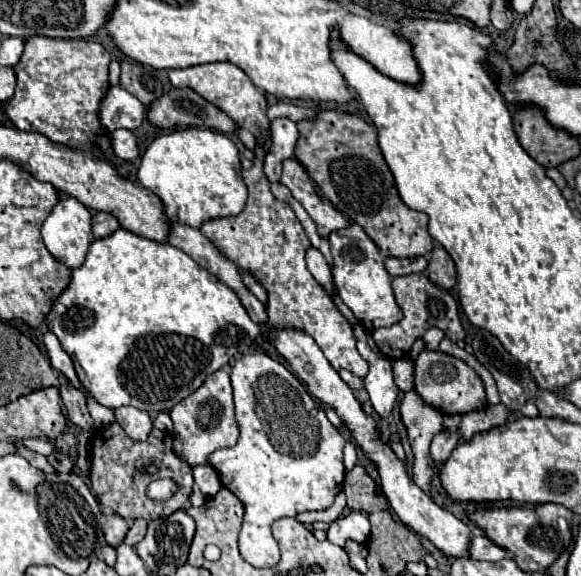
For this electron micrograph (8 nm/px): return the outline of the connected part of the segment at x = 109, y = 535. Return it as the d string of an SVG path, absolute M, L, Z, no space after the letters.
M110 514L106 518L106 526L104 526L104 536L106 536L106 542L112 546L112 548L118 548L122 542L124 542L124 536L128 532L128 524L124 518L120 518L118 514Z

